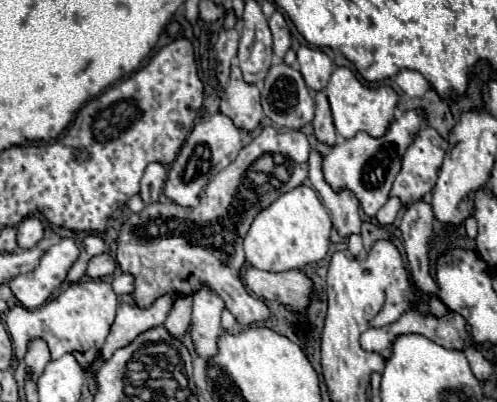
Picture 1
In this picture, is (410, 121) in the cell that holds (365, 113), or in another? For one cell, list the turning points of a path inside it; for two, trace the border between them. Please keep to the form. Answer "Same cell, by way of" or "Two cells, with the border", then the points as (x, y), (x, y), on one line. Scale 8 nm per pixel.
Two cells, with the border (339, 139), (353, 138), (359, 132), (366, 132), (373, 138), (382, 138), (387, 134), (389, 126), (396, 120), (398, 115)

